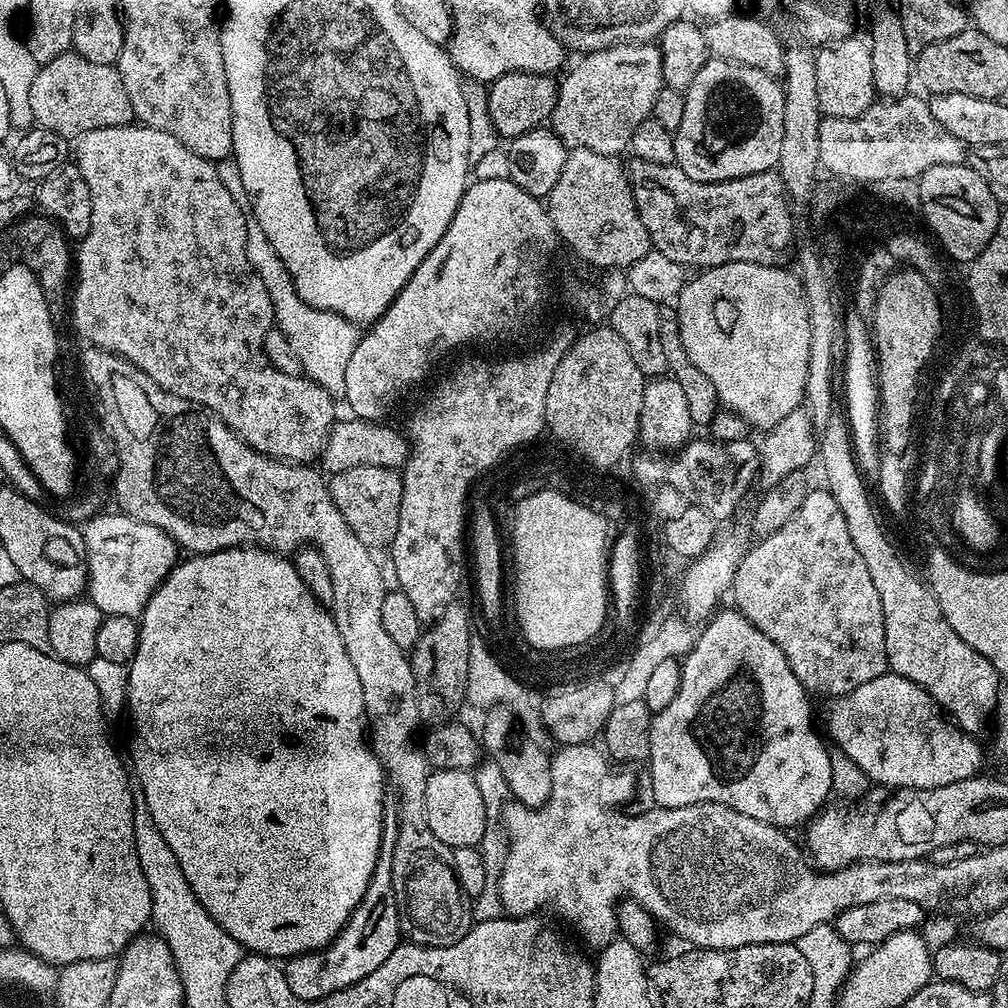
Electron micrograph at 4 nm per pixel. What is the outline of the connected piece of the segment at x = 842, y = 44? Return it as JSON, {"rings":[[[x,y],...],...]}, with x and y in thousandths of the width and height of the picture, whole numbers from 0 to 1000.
{"rings":[[[852,34],[836,36],[834,40],[813,45],[808,52],[808,77],[812,80],[812,101],[817,115],[851,117],[851,113],[870,102],[863,46],[861,40]]]}

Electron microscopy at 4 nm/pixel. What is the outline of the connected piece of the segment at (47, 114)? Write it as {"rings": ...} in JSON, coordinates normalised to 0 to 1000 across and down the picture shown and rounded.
{"rings":[[[73,50],[63,52],[60,56],[55,56],[37,66],[34,81],[30,81],[30,109],[33,120],[39,126],[54,129],[64,137],[74,137],[85,129],[101,125],[129,123],[133,119],[129,97],[121,85],[119,70],[110,63],[85,62],[85,58],[81,58]]]}

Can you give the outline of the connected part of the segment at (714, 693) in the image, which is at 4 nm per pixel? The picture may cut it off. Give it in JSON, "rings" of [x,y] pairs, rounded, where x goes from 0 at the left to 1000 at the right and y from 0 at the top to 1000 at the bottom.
{"rings":[[[723,605],[723,607],[711,606],[693,624],[690,632],[690,640],[678,652],[675,660],[675,680],[673,688],[669,688],[669,693],[665,700],[661,700],[655,706],[650,707],[647,712],[647,723],[645,724],[645,748],[641,755],[642,765],[647,771],[646,793],[656,802],[676,802],[686,798],[695,798],[696,796],[712,796],[732,804],[736,808],[744,808],[744,812],[752,812],[757,817],[766,817],[770,821],[786,823],[789,817],[801,818],[802,814],[822,797],[825,777],[823,776],[823,752],[821,751],[823,742],[813,735],[813,730],[810,727],[810,722],[806,719],[806,698],[804,688],[788,673],[784,665],[784,657],[780,657],[780,649],[756,629],[745,619],[735,607]]]}

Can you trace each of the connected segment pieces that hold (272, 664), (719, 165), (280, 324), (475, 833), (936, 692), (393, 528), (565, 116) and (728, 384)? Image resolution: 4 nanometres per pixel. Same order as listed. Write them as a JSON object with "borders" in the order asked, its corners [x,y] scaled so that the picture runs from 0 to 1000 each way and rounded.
{"borders":[[[[243,542],[243,543],[240,543],[240,544],[225,544],[225,545],[224,545],[224,546],[220,546],[220,547],[219,547],[219,548],[203,548],[203,549],[201,549],[201,550],[190,550],[190,551],[188,551],[188,552],[187,552],[187,553],[186,553],[186,554],[187,554],[187,555],[188,555],[188,556],[183,556],[183,555],[180,555],[180,556],[179,556],[179,557],[178,557],[178,558],[177,558],[177,559],[176,559],[176,560],[175,560],[175,561],[174,561],[174,562],[173,562],[173,563],[172,563],[172,563],[171,563],[171,568],[169,568],[169,569],[168,569],[168,570],[167,570],[167,572],[166,572],[166,573],[164,573],[164,574],[163,574],[163,575],[162,575],[162,577],[161,577],[161,578],[160,578],[160,579],[158,579],[158,580],[157,580],[157,582],[156,582],[156,583],[155,583],[155,587],[154,587],[154,589],[152,589],[152,591],[151,591],[151,592],[150,592],[150,593],[149,593],[149,597],[148,597],[148,598],[147,598],[147,599],[146,599],[146,601],[145,601],[145,602],[143,602],[143,610],[142,610],[142,611],[140,611],[140,612],[138,612],[138,615],[137,615],[137,618],[138,618],[138,620],[139,620],[139,632],[138,632],[138,633],[137,633],[137,645],[136,645],[136,646],[135,646],[135,648],[134,648],[134,649],[133,649],[133,653],[132,653],[132,654],[131,654],[131,658],[130,658],[130,659],[128,659],[128,660],[127,660],[127,697],[126,697],[126,699],[125,699],[125,706],[126,706],[126,709],[127,709],[127,710],[128,710],[128,711],[129,711],[129,710],[130,710],[130,709],[131,709],[131,758],[130,758],[130,754],[129,754],[129,762],[130,762],[130,765],[131,765],[131,766],[132,766],[132,767],[133,767],[133,770],[134,770],[134,766],[133,766],[133,765],[135,765],[135,770],[136,770],[136,772],[137,772],[137,773],[139,773],[139,778],[137,778],[137,782],[138,782],[138,785],[140,785],[140,786],[142,786],[142,788],[143,788],[143,791],[144,791],[144,792],[145,792],[145,800],[146,800],[146,801],[147,801],[147,803],[148,803],[148,804],[149,804],[149,812],[150,812],[150,813],[151,813],[151,814],[152,814],[152,815],[153,815],[153,819],[157,819],[157,824],[159,824],[159,826],[161,826],[161,831],[165,831],[165,839],[169,839],[169,843],[173,843],[173,851],[177,851],[177,859],[181,859],[181,867],[185,867],[185,875],[188,875],[188,883],[192,883],[192,887],[193,887],[193,888],[194,888],[194,890],[195,890],[195,891],[196,891],[196,895],[200,895],[200,899],[201,899],[201,900],[202,900],[202,902],[203,902],[203,903],[204,903],[204,907],[208,907],[208,911],[212,911],[212,915],[216,915],[216,919],[220,919],[220,923],[224,923],[224,927],[228,927],[228,931],[232,931],[232,932],[233,932],[233,933],[235,933],[235,934],[236,934],[236,935],[237,935],[237,936],[238,936],[238,938],[239,938],[239,940],[241,940],[241,941],[243,941],[243,942],[245,942],[245,943],[246,943],[246,944],[247,944],[247,945],[250,945],[250,946],[253,946],[253,947],[255,947],[255,948],[264,948],[264,949],[267,949],[267,950],[273,950],[273,951],[274,951],[274,952],[275,952],[275,953],[278,953],[278,954],[282,954],[282,953],[285,953],[285,952],[286,952],[286,951],[287,951],[287,950],[289,950],[289,949],[292,949],[292,948],[299,948],[299,946],[301,946],[301,944],[314,944],[314,942],[315,942],[315,941],[317,941],[317,940],[322,940],[322,938],[323,938],[323,938],[325,938],[325,936],[326,936],[326,935],[327,935],[327,934],[328,934],[328,933],[329,933],[329,932],[331,932],[331,931],[332,931],[332,930],[333,930],[333,928],[334,928],[334,927],[336,927],[336,926],[337,926],[337,924],[338,924],[338,923],[339,923],[339,919],[340,919],[340,918],[341,918],[341,916],[343,916],[343,914],[345,914],[345,912],[346,912],[346,911],[347,911],[347,907],[348,907],[348,906],[349,906],[349,905],[350,905],[350,903],[351,903],[351,902],[353,902],[353,900],[355,900],[355,899],[356,899],[356,897],[357,897],[357,892],[358,892],[358,891],[359,891],[359,887],[361,887],[361,886],[362,886],[362,885],[363,885],[363,879],[365,879],[365,878],[366,878],[366,877],[367,877],[367,871],[368,871],[368,870],[369,870],[369,867],[370,867],[370,865],[371,865],[371,863],[372,863],[372,862],[373,862],[373,856],[374,856],[374,854],[376,854],[376,853],[377,853],[377,847],[378,847],[378,844],[379,844],[379,838],[378,838],[378,836],[377,836],[377,828],[378,828],[378,827],[380,827],[380,826],[381,826],[381,804],[382,804],[382,801],[383,801],[383,795],[381,795],[381,782],[382,782],[382,786],[383,786],[383,771],[382,771],[382,769],[381,769],[381,764],[380,764],[380,762],[378,762],[378,761],[377,761],[377,757],[375,757],[375,755],[373,755],[373,749],[371,749],[371,747],[370,747],[370,746],[369,746],[369,743],[368,743],[368,741],[367,741],[367,738],[366,738],[366,735],[365,735],[365,734],[364,734],[364,733],[363,733],[363,711],[362,711],[362,709],[361,709],[361,697],[360,697],[360,696],[359,696],[359,677],[355,677],[355,668],[354,668],[354,667],[353,667],[353,666],[352,666],[352,665],[351,665],[351,661],[350,661],[350,660],[349,660],[349,658],[348,658],[348,657],[347,657],[347,649],[343,649],[343,641],[339,641],[339,629],[335,629],[335,621],[334,621],[334,620],[333,620],[333,618],[332,618],[332,617],[331,617],[331,613],[330,613],[330,612],[329,612],[329,609],[328,609],[328,606],[326,606],[326,604],[325,604],[325,603],[324,603],[324,602],[322,602],[322,600],[319,600],[319,599],[316,599],[316,597],[315,597],[315,596],[314,596],[314,595],[313,595],[313,594],[313,594],[313,593],[312,593],[312,589],[311,589],[311,588],[310,588],[310,586],[308,586],[308,584],[306,584],[306,582],[305,582],[305,581],[304,581],[304,577],[303,577],[303,576],[302,576],[302,574],[301,574],[301,573],[299,573],[299,571],[298,571],[298,570],[297,570],[297,569],[296,569],[296,565],[294,565],[294,564],[293,564],[293,563],[292,563],[292,562],[291,562],[291,561],[290,561],[290,558],[289,558],[289,555],[287,555],[287,553],[286,553],[286,552],[285,552],[285,551],[282,551],[282,550],[279,550],[279,549],[277,549],[277,548],[268,548],[268,547],[266,547],[266,545],[264,545],[264,544],[256,544],[256,543],[253,543],[253,542]]],[[[703,58],[688,73],[683,90],[679,92],[677,125],[669,132],[670,164],[688,181],[716,181],[731,179],[744,173],[767,170],[776,153],[776,113],[778,89],[775,80],[748,65],[729,63],[726,60]]],[[[247,217],[244,224],[244,256],[248,264],[260,276],[264,292],[268,292],[273,324],[286,336],[294,357],[298,360],[297,368],[307,377],[318,381],[324,389],[337,391],[343,379],[343,362],[347,360],[347,351],[359,332],[358,326],[334,310],[324,310],[318,306],[310,306],[296,292],[280,256],[268,244],[260,224],[254,217]]],[[[438,763],[430,765],[423,776],[423,815],[431,823],[431,831],[443,841],[471,841],[480,833],[486,811],[467,765]]],[[[824,412],[813,426],[812,460],[817,463],[820,487],[824,488],[827,498],[831,498],[831,506],[835,506],[835,514],[839,514],[839,526],[843,526],[843,534],[847,542],[851,542],[851,550],[855,550],[863,564],[863,573],[871,584],[879,621],[882,664],[923,688],[954,726],[972,728],[979,718],[981,721],[988,705],[994,682],[992,670],[970,645],[950,633],[942,617],[938,617],[924,582],[897,561],[896,554],[881,537],[865,505],[862,481],[849,463],[844,427],[836,412]]],[[[363,461],[331,469],[324,477],[325,488],[339,514],[343,514],[343,522],[347,522],[367,546],[384,545],[391,538],[391,530],[395,530],[395,510],[399,502],[397,474],[394,465]]],[[[612,42],[576,55],[554,83],[547,130],[564,148],[584,147],[614,156],[624,150],[629,129],[647,114],[655,88],[660,86],[654,47],[647,42]]],[[[728,260],[717,262],[711,266],[704,266],[688,273],[683,281],[679,283],[677,293],[674,295],[673,313],[675,314],[675,330],[677,331],[677,343],[681,343],[681,351],[685,351],[685,359],[708,379],[708,387],[712,387],[712,395],[715,402],[721,408],[732,411],[747,426],[761,427],[766,425],[784,407],[795,404],[799,400],[798,388],[800,387],[801,359],[804,358],[804,312],[802,311],[801,296],[798,294],[798,286],[793,273],[789,269],[781,270],[778,264],[769,262],[745,262],[744,260]]]]}

